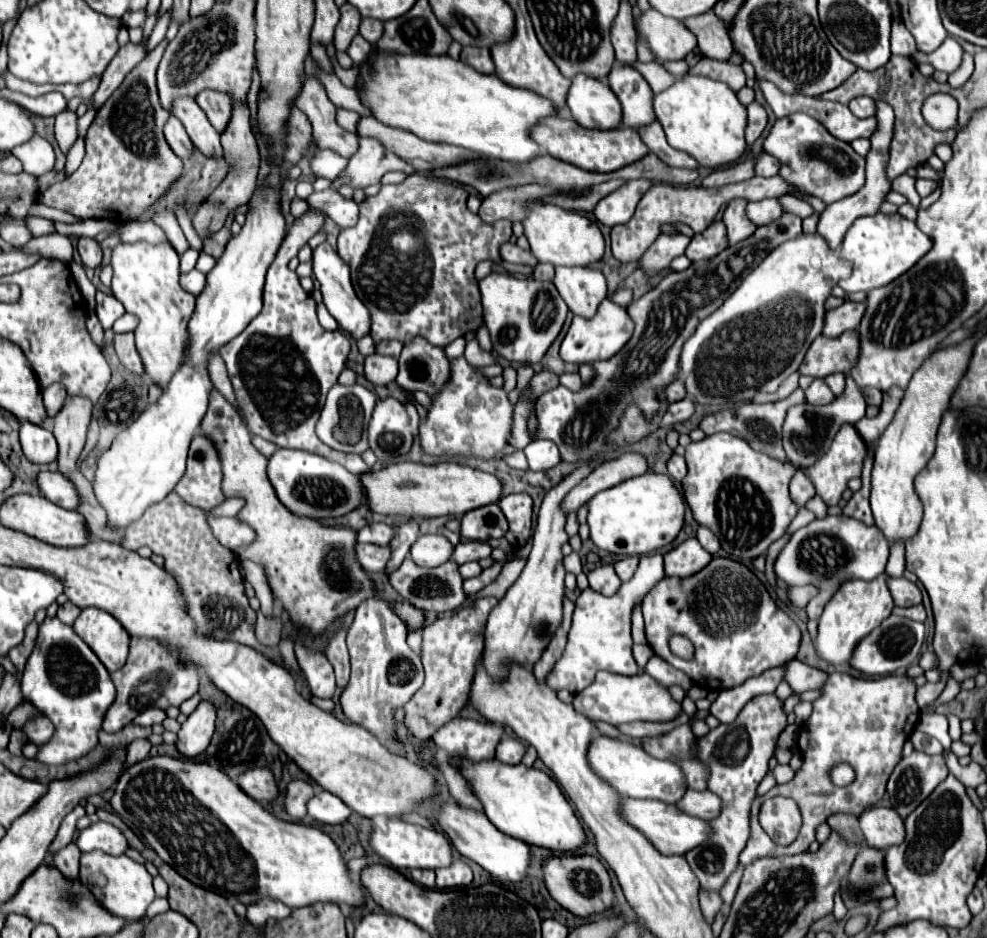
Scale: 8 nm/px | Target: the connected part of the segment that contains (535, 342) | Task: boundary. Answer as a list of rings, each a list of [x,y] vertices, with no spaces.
[[[489,273],[479,281],[479,289],[483,321],[491,333],[493,351],[513,363],[539,363],[559,335],[569,311],[555,285],[549,281],[517,279],[507,273]]]

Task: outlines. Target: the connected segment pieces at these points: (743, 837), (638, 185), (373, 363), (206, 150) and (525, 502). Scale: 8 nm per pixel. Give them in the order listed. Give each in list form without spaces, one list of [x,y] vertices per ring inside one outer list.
[[[757,695],[751,699],[739,717],[729,725],[719,725],[711,729],[705,737],[697,741],[695,759],[707,763],[709,791],[715,791],[723,799],[723,811],[719,819],[711,821],[715,827],[715,839],[691,849],[685,857],[691,871],[697,875],[703,891],[719,893],[731,873],[739,867],[739,853],[745,849],[749,839],[749,813],[757,797],[757,787],[769,771],[769,759],[773,757],[779,733],[787,727],[787,717],[783,713],[783,703],[775,695]]]
[[[645,179],[625,181],[619,189],[611,191],[609,195],[605,195],[597,203],[597,207],[593,211],[597,221],[607,225],[607,227],[615,227],[619,223],[627,223],[633,217],[639,199],[643,197],[643,193],[649,187],[651,187],[651,183],[647,183]]]
[[[373,353],[365,357],[365,377],[373,385],[389,385],[397,375],[397,359]]]
[[[177,97],[173,101],[171,113],[183,123],[189,139],[203,155],[207,157],[223,155],[219,133],[215,131],[215,127],[211,127],[207,115],[201,111],[201,107],[193,97]]]
[[[527,493],[505,495],[503,499],[499,499],[499,507],[509,521],[509,531],[505,535],[509,539],[509,543],[513,547],[525,545],[531,535],[531,515],[533,515],[531,497]]]

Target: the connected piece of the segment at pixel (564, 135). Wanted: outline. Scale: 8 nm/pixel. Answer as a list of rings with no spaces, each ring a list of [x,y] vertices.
[[[553,115],[551,119],[545,119],[535,127],[535,141],[551,155],[569,161],[571,165],[583,167],[585,171],[595,171],[595,173],[611,173],[615,169],[621,169],[625,165],[631,165],[639,159],[643,159],[649,153],[649,147],[643,145],[639,139],[637,131],[631,131],[629,127],[617,127],[609,131],[599,131],[599,129],[585,129],[573,119],[563,119]]]

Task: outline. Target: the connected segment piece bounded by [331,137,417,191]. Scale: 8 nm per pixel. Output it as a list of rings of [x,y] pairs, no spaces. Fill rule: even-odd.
[[[359,137],[359,149],[349,159],[349,165],[347,165],[347,179],[339,179],[339,183],[333,183],[331,187],[337,191],[341,183],[347,183],[347,185],[365,189],[367,185],[379,183],[387,171],[397,171],[397,169],[405,171],[407,175],[417,171],[411,163],[387,151],[379,139]]]

